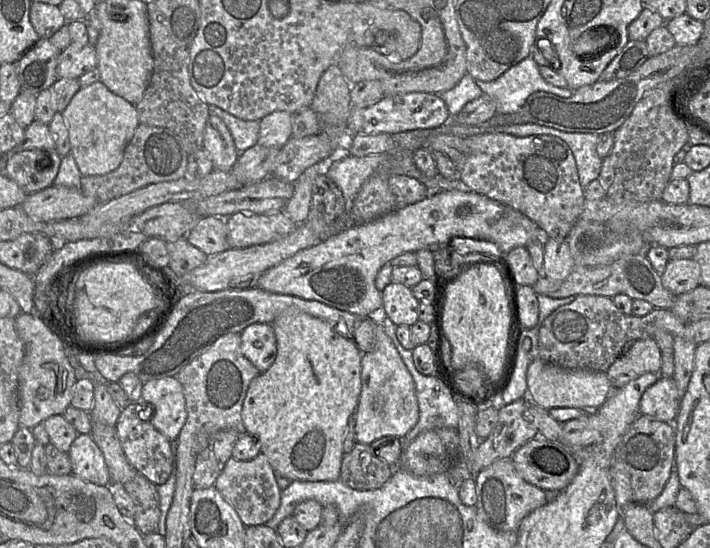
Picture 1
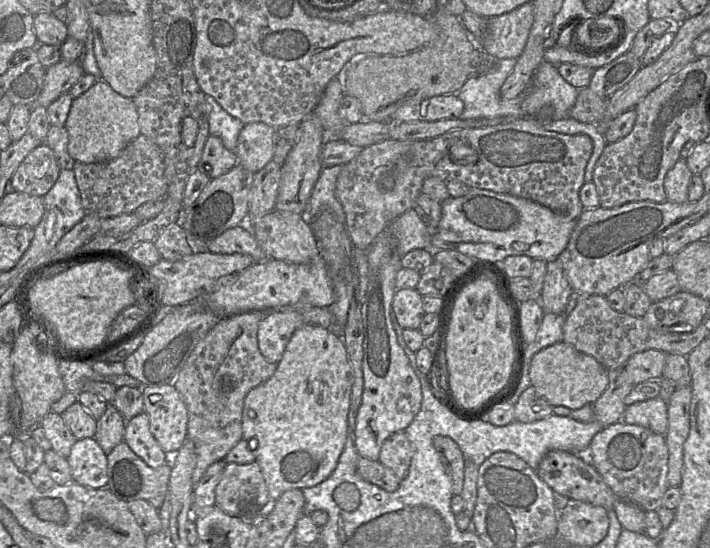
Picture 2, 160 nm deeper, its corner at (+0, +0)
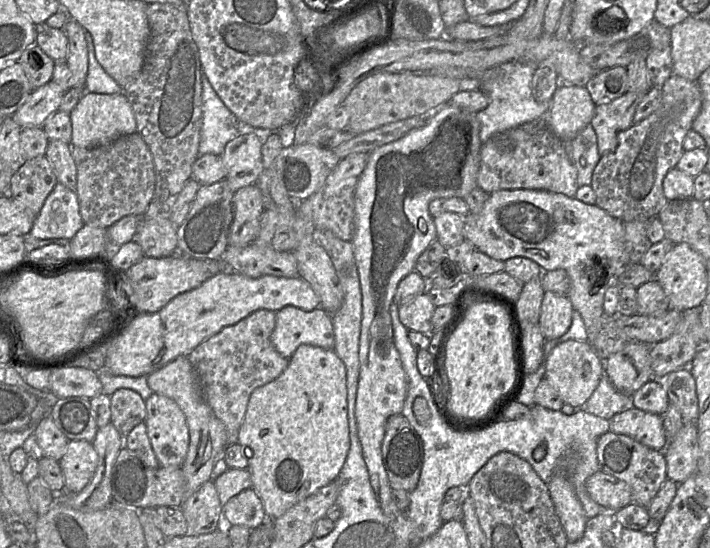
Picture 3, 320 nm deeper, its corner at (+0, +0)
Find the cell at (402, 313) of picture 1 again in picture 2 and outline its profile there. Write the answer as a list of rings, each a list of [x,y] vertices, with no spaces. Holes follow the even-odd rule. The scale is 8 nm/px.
[[[397,289],[392,301],[392,311],[403,329],[418,329],[426,314],[422,296],[414,289]]]

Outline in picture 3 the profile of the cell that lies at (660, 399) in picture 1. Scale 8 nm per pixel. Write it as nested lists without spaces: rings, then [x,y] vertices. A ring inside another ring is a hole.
[[[632,407],[609,419],[610,431],[623,434],[656,450],[664,451],[668,445],[660,415]]]

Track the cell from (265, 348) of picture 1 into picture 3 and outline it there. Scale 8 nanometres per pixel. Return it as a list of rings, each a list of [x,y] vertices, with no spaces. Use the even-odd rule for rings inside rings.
[[[285,306],[276,312],[270,341],[276,351],[287,359],[302,344],[334,349],[331,315],[321,307],[304,311],[294,306]]]

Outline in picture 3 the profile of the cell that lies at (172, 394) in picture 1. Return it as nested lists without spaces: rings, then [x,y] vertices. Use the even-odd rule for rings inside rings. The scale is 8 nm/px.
[[[153,393],[146,401],[147,435],[160,467],[181,467],[189,448],[189,429],[179,405]]]

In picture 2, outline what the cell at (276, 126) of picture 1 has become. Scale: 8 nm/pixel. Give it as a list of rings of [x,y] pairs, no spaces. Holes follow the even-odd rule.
[[[263,122],[245,124],[241,130],[235,153],[238,164],[256,174],[274,155],[276,129]]]

